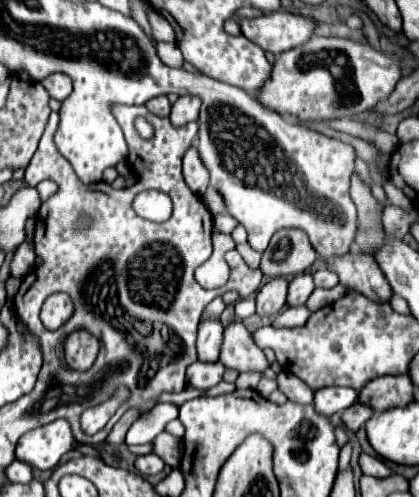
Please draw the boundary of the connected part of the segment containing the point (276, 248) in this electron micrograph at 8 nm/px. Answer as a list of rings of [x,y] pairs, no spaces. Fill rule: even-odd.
[[[280,229],[262,253],[260,269],[268,277],[294,277],[310,269],[316,253],[300,229]]]

